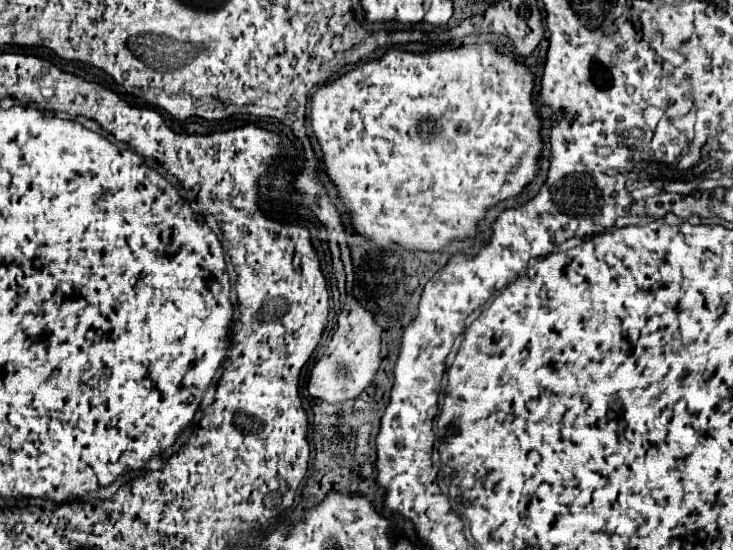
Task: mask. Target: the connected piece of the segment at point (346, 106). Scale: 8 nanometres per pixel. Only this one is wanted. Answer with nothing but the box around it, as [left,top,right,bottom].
[311,44,543,252]

